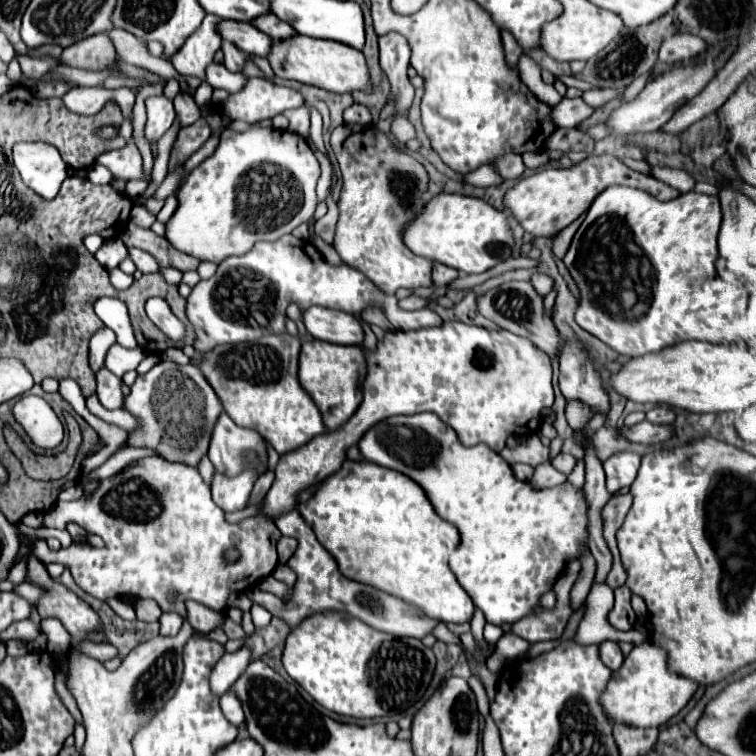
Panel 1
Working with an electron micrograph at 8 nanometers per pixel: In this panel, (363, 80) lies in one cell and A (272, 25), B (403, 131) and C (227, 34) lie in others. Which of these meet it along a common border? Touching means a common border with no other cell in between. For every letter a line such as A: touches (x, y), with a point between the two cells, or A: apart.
A: touches (285, 39)
B: apart
C: touches (269, 49)

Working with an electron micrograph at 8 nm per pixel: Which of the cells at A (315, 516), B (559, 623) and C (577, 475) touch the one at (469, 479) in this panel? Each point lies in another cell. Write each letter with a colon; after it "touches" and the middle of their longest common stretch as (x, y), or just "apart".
A: touches (438, 515)
B: touches (563, 570)
C: touches (574, 486)

